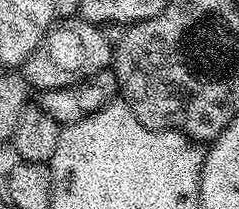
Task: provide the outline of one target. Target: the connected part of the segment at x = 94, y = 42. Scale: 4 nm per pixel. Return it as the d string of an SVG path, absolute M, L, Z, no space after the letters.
M69 17L66 21L57 21L40 39L36 51L20 66L20 72L26 78L31 90L55 89L78 85L84 79L100 71L111 68L112 41L105 37L103 30L93 21L82 21L79 17Z

